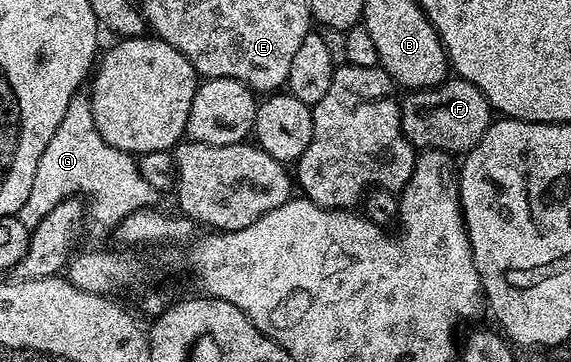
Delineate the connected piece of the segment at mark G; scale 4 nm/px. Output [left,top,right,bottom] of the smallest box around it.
[16,95,156,229]

